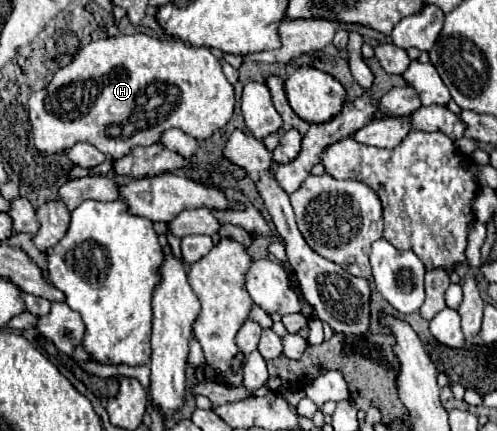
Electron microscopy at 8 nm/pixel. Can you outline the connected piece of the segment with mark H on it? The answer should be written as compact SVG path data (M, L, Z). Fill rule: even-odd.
M143 32L121 34L105 40L91 40L73 56L67 66L61 66L51 82L29 96L29 122L33 142L43 154L61 154L77 142L93 144L107 158L121 158L135 146L157 144L161 132L179 128L185 134L201 140L213 130L225 126L233 116L235 94L223 74L223 66L211 48L195 48L177 38L151 38Z

